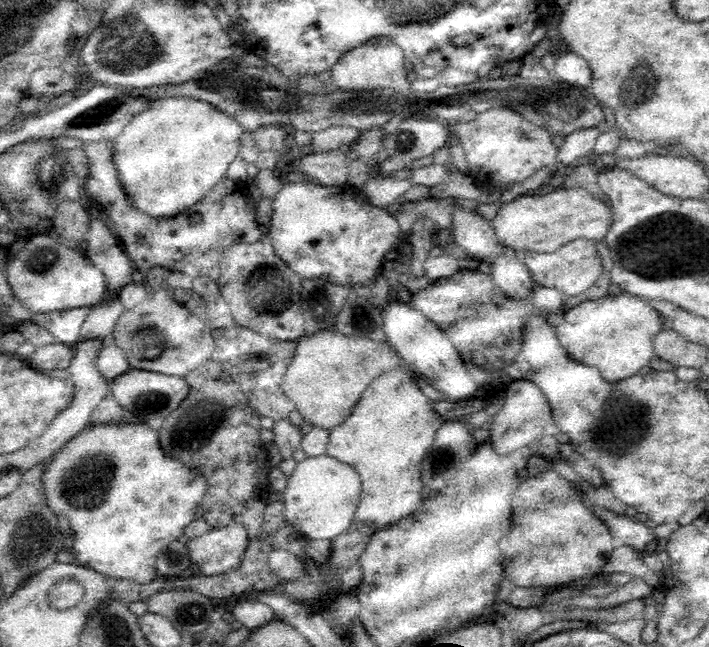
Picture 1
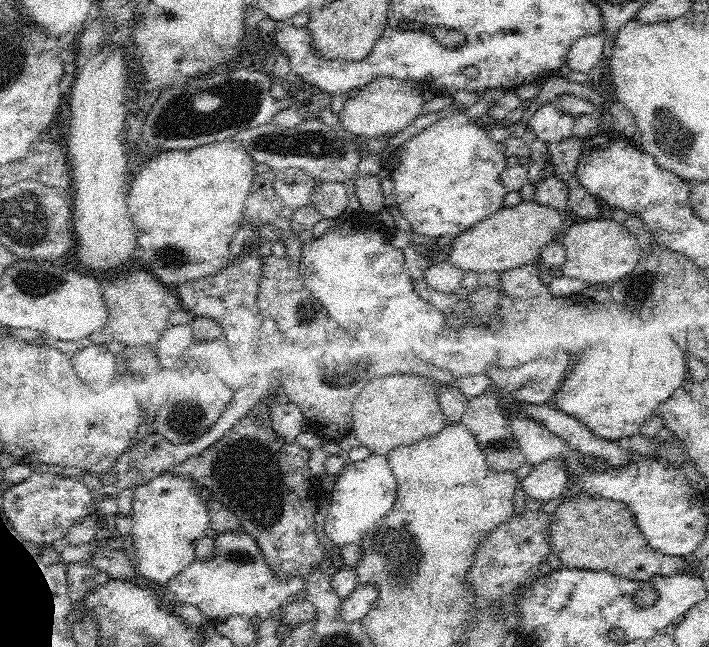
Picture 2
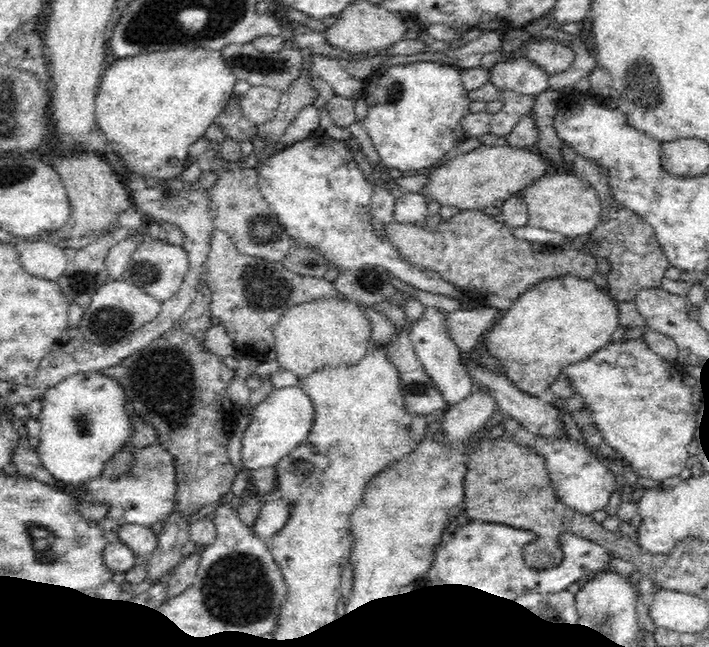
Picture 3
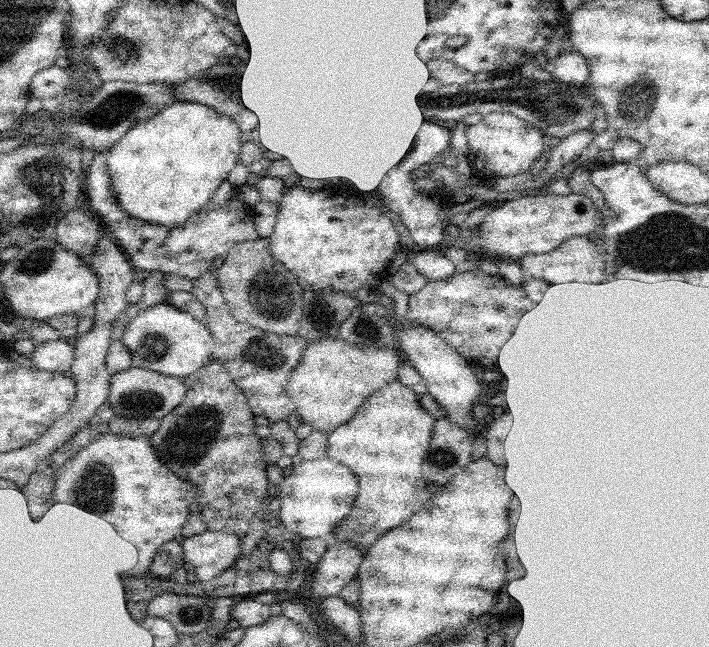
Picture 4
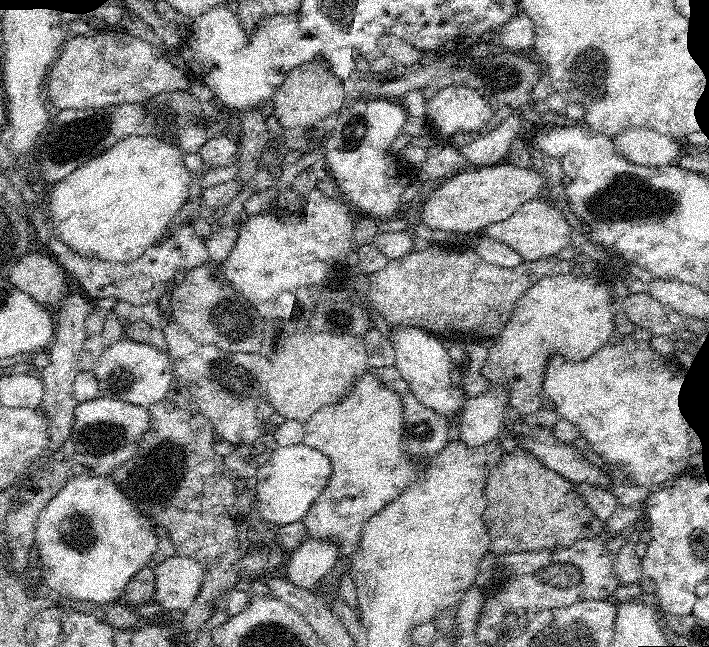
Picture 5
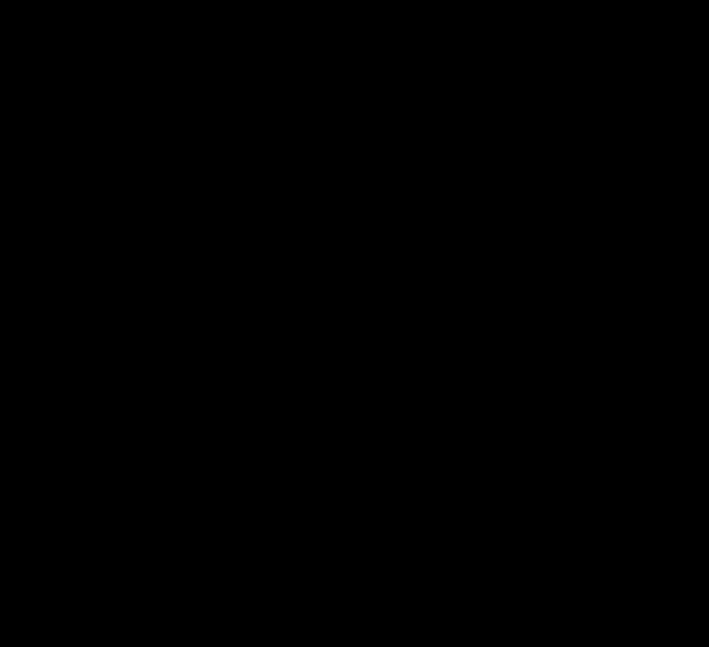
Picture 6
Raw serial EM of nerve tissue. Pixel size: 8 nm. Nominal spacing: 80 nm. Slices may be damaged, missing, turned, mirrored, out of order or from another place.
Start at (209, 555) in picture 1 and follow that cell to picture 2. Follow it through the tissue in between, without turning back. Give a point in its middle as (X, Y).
(239, 581)

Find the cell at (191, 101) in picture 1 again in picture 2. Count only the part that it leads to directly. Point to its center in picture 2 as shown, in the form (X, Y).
(187, 204)

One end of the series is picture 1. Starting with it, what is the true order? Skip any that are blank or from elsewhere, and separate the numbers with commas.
1, 4, 5, 3, 2

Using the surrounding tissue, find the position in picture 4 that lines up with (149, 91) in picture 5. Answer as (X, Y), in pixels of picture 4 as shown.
(207, 64)

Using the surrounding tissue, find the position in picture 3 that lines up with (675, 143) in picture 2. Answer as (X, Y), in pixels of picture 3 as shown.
(649, 105)

